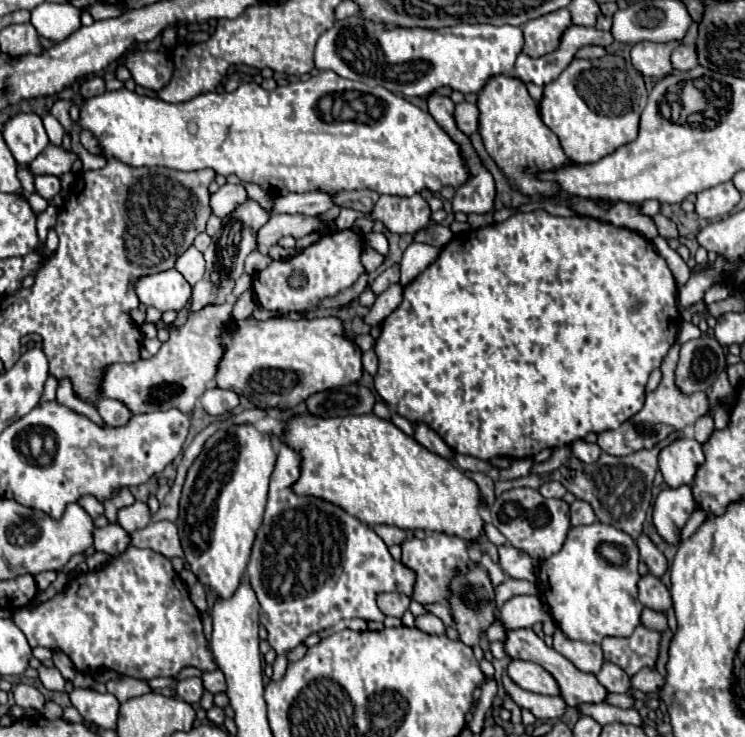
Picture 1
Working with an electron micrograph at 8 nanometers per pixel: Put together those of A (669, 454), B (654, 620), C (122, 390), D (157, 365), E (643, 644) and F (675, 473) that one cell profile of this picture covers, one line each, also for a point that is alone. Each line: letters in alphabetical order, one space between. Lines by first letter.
A F
B
C D
E

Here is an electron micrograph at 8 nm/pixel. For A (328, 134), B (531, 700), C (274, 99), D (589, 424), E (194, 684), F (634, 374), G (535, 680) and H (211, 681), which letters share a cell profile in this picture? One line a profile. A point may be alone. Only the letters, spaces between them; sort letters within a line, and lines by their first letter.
A C
B
D F
E
G
H

